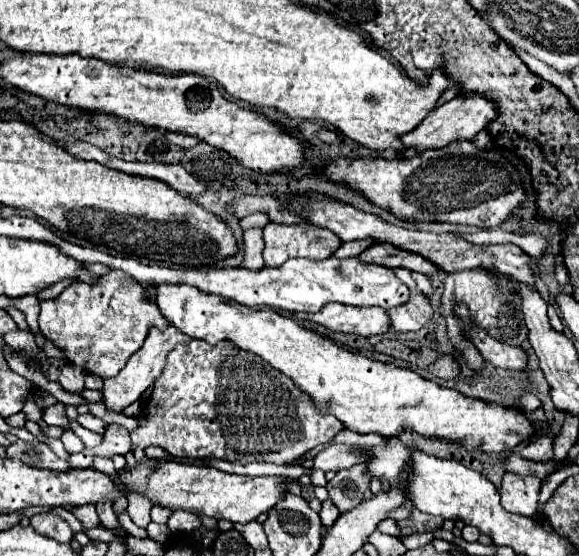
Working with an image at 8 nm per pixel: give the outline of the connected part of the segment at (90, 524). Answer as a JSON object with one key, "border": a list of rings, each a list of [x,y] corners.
{"border":[[[80,506],[80,508],[72,508],[70,512],[72,512],[80,522],[82,522],[84,530],[88,530],[88,528],[96,528],[96,526],[100,524],[94,506]]]}

